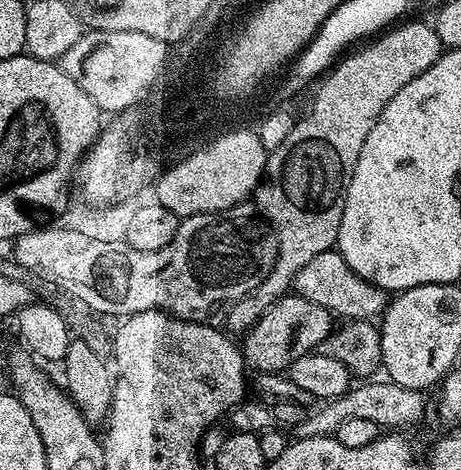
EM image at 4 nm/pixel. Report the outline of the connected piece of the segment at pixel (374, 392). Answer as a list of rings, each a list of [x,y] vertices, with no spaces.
[[[369,379],[364,383],[354,384],[348,392],[333,401],[326,401],[320,407],[314,408],[303,423],[292,426],[291,433],[296,439],[311,439],[312,437],[328,437],[336,434],[339,423],[347,419],[371,419],[385,431],[405,431],[408,425],[421,421],[425,417],[426,394],[419,389],[399,387],[399,383],[388,379]]]

